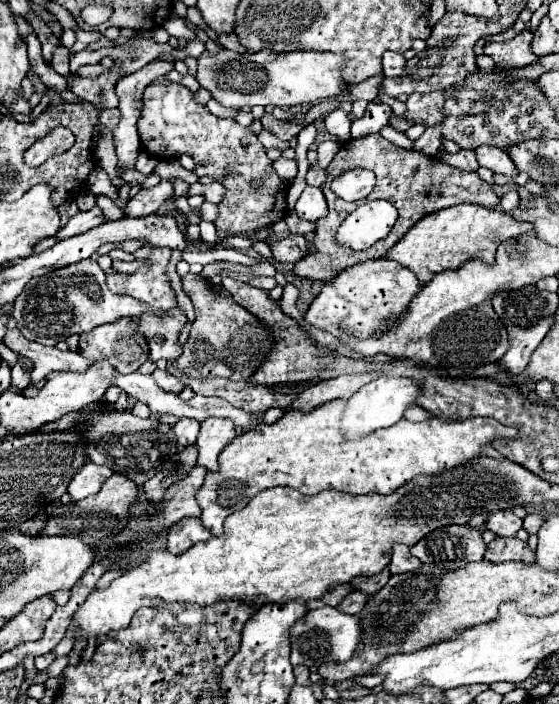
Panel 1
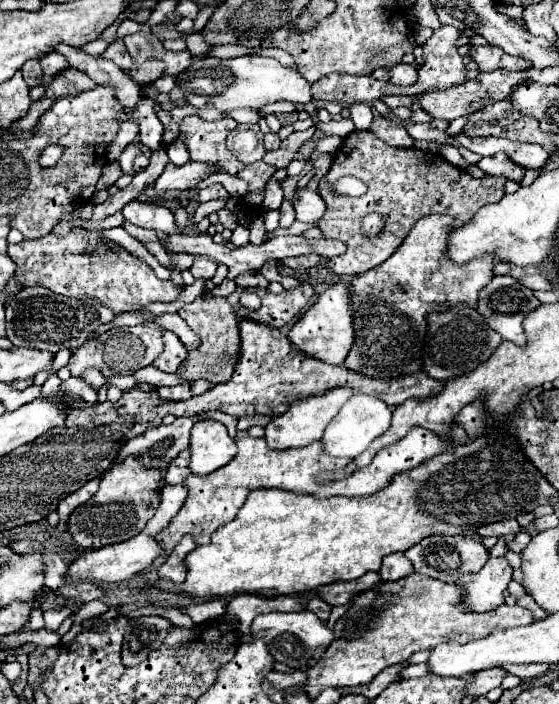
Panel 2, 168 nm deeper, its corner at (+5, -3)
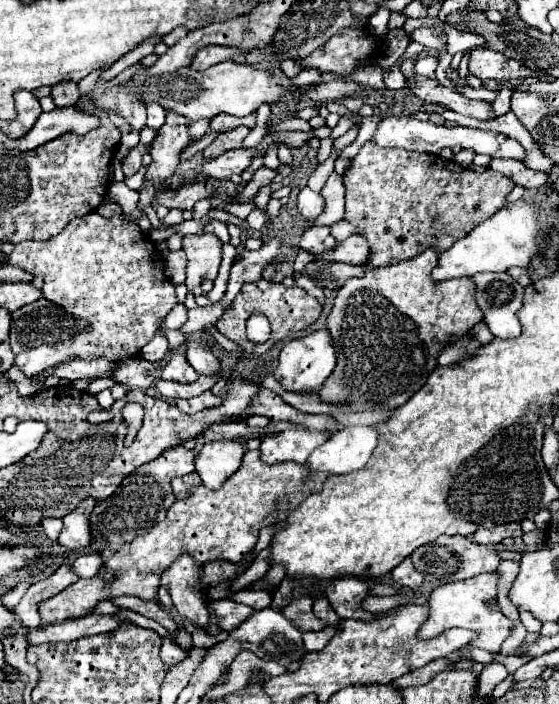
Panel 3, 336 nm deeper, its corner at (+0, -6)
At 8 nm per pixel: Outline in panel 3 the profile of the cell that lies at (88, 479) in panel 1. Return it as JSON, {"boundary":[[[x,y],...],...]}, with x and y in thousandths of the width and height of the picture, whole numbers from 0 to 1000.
{"boundary":[[[147,709],[147,714],[140,714],[140,720],[111,737],[114,749],[104,760],[107,774],[114,774],[118,780],[129,780],[129,783],[161,774],[165,763],[161,763],[157,734],[161,734],[168,717],[172,717],[172,709]]]}

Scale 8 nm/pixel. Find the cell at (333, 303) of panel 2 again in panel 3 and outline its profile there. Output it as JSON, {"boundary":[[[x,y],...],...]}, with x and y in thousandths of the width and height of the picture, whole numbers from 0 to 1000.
{"boundary":[[[569,467],[547,479],[515,484],[501,499],[501,513],[490,527],[490,536],[504,544],[515,555],[562,555],[576,550],[576,544],[594,533],[605,513],[605,501],[597,496],[597,484],[590,484],[590,470]]]}

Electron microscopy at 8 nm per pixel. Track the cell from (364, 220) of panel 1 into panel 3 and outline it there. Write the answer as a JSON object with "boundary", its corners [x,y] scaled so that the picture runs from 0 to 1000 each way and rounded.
{"boundary":[[[630,334],[612,345],[605,345],[594,357],[583,359],[558,359],[551,357],[562,368],[580,368],[580,371],[596,371],[608,374],[626,374],[633,378],[655,379],[658,369],[658,344],[651,342],[644,334]]]}

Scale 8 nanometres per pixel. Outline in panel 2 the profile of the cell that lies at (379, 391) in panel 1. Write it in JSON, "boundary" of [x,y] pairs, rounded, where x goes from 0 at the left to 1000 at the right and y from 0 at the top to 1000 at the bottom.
{"boundary":[[[635,560],[628,563],[614,580],[606,582],[606,588],[592,597],[592,602],[581,608],[581,616],[574,622],[578,631],[578,642],[596,648],[596,651],[639,651],[649,639],[657,639],[657,634],[682,619],[699,602],[699,580],[689,577],[682,568],[660,563],[660,560]]]}

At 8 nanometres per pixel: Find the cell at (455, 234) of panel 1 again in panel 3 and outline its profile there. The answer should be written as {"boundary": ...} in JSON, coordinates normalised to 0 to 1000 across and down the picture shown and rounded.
{"boundary":[[[773,351],[741,368],[701,379],[658,382],[651,393],[630,393],[615,402],[583,456],[605,499],[605,521],[576,547],[572,564],[580,572],[594,572],[615,584],[651,584],[662,572],[691,572],[694,578],[723,575],[762,544],[769,527],[780,524],[776,507],[787,504],[805,476],[823,479],[866,453],[855,430],[848,430],[848,399],[841,393],[823,393],[776,402],[773,382],[780,376],[784,357]]]}

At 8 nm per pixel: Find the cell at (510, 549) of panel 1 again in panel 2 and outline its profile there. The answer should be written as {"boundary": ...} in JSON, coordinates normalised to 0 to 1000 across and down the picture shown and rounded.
{"boundary":[[[878,790],[853,815],[832,815],[814,830],[825,832],[825,861],[843,869],[875,869],[903,855],[903,835],[914,827],[914,804],[900,790]]]}

